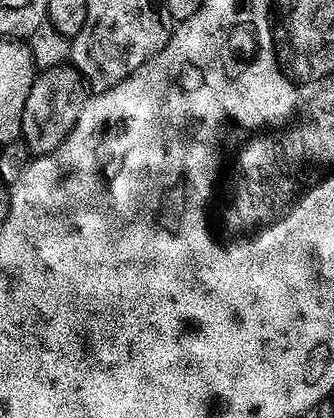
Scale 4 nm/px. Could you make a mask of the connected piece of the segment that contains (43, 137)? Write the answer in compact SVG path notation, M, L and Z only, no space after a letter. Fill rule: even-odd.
M69 64L42 69L33 79L22 107L20 137L34 157L47 156L65 140L87 99L83 77Z

